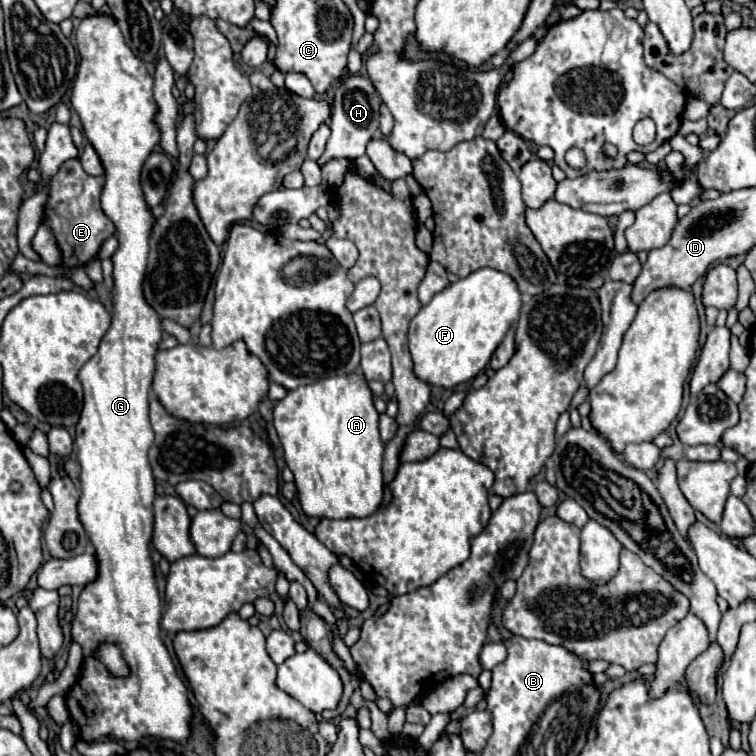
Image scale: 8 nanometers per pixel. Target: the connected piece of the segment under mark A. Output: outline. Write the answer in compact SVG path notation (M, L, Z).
M361 373L327 377L289 391L273 411L287 467L295 475L299 501L309 517L369 517L383 501L383 449L379 413Z

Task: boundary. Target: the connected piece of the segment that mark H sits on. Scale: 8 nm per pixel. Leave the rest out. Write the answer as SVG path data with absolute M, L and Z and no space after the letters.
M347 75L343 83L333 93L333 105L331 105L331 137L327 141L325 153L317 159L319 165L325 165L329 159L345 157L349 161L365 155L365 145L373 137L373 133L379 127L379 105L381 97L369 77L365 75Z

